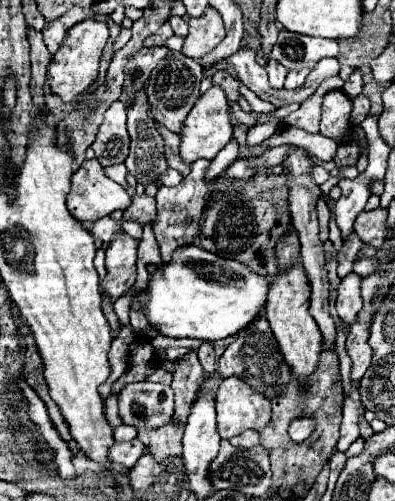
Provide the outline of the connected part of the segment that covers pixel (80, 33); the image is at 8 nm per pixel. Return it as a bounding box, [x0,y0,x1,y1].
[48,20,110,102]

